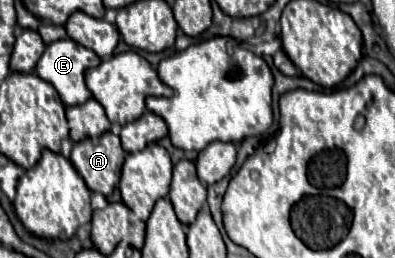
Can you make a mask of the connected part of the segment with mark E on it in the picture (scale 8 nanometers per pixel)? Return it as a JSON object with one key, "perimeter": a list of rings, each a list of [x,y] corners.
{"perimeter":[[[66,38],[66,40],[58,40],[58,42],[52,42],[50,46],[46,46],[42,58],[38,60],[36,74],[58,90],[58,94],[66,106],[74,106],[74,104],[84,104],[90,98],[90,90],[84,84],[84,74],[88,68],[96,68],[98,64],[100,64],[100,58],[92,50]]]}

